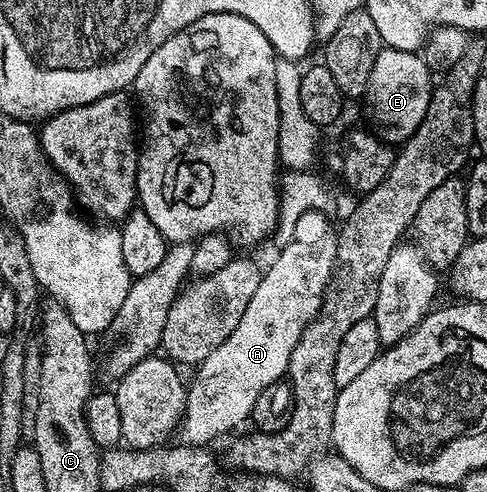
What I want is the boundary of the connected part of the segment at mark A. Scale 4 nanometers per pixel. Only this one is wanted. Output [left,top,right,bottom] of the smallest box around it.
[178,210,338,447]

